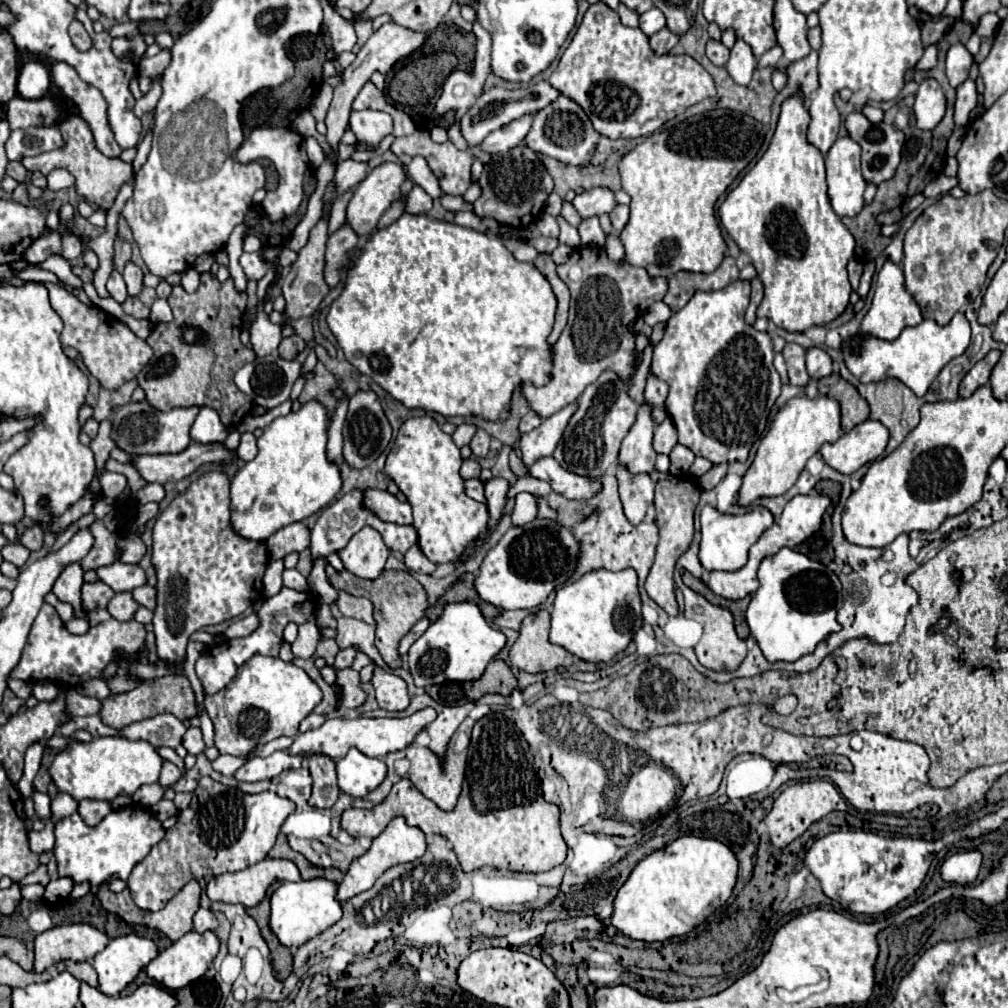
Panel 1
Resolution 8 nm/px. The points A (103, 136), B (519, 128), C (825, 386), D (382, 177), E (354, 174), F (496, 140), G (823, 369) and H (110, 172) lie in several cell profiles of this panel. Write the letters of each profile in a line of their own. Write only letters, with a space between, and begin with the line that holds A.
A
B F
C
D
E
G
H

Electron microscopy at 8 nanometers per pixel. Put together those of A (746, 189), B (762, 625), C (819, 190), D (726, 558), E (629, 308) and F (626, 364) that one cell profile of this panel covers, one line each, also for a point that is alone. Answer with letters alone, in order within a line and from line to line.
A C
B
D
E F

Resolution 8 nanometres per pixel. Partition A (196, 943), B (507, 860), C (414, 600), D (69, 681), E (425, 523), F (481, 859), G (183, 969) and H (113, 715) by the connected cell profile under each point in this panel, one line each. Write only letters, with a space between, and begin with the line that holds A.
A G
B F
C
D
E
H

